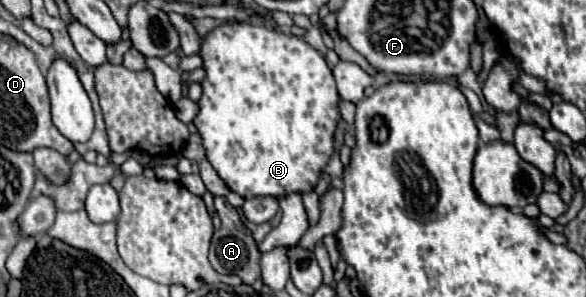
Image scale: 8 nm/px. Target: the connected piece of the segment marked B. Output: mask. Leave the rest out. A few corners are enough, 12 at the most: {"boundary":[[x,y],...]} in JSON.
{"boundary":[[267,26],[205,36],[193,122],[243,198],[313,190],[339,94]]}

